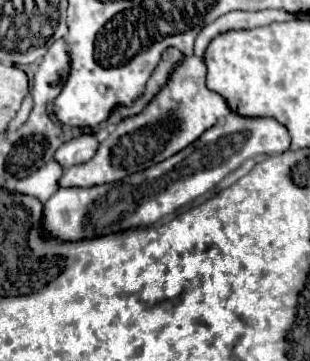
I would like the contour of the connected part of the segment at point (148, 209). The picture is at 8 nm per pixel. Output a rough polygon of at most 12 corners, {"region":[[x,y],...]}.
{"region":[[229,113],[121,183],[59,189],[47,233],[155,225],[247,159],[289,149],[273,117]]}

